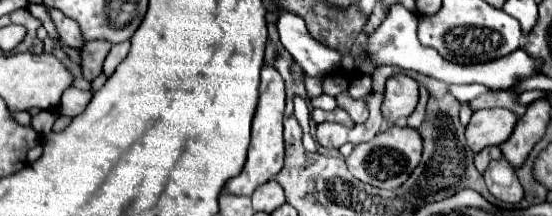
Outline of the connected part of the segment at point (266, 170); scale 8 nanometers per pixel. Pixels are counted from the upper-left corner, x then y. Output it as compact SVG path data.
M263 67L259 85L259 103L251 127L251 143L243 171L225 183L225 191L233 195L251 195L259 185L273 179L283 167L283 109L285 109L285 83L275 67Z

